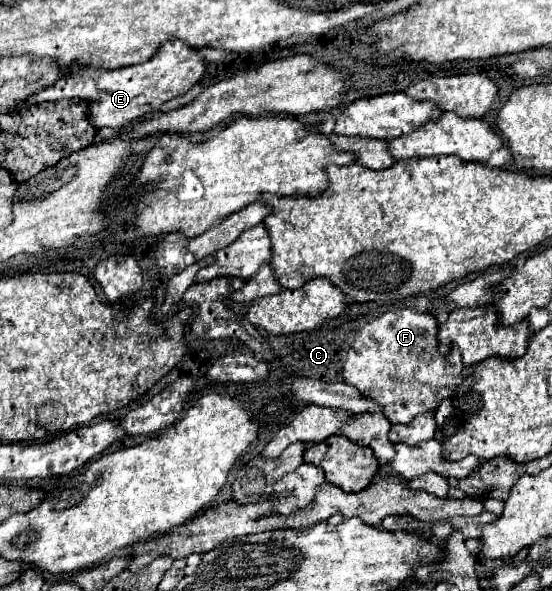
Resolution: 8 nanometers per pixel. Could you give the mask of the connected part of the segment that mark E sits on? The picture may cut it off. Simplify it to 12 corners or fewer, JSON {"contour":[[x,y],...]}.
{"contour":[[184,41],[148,63],[86,69],[26,105],[80,97],[90,123],[122,131],[202,81]]}

